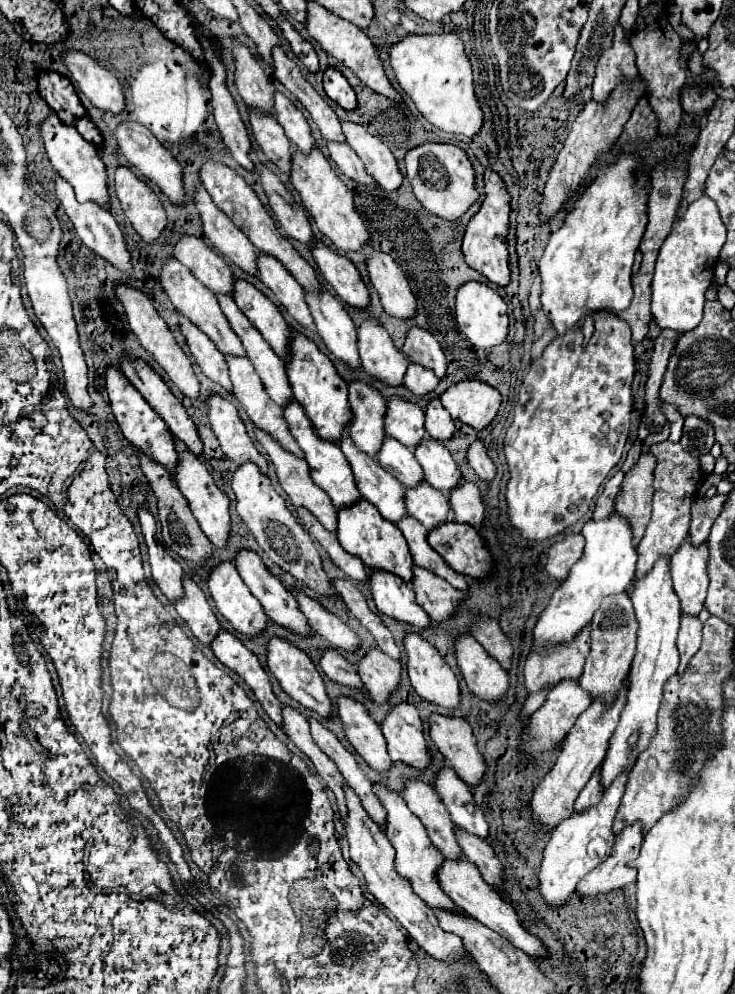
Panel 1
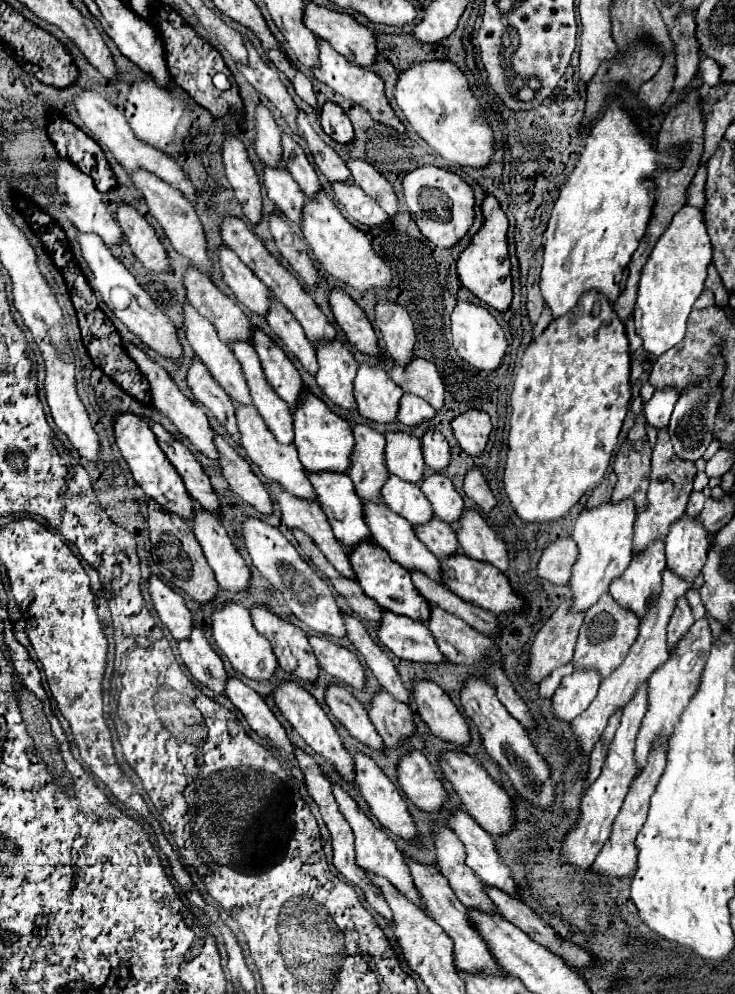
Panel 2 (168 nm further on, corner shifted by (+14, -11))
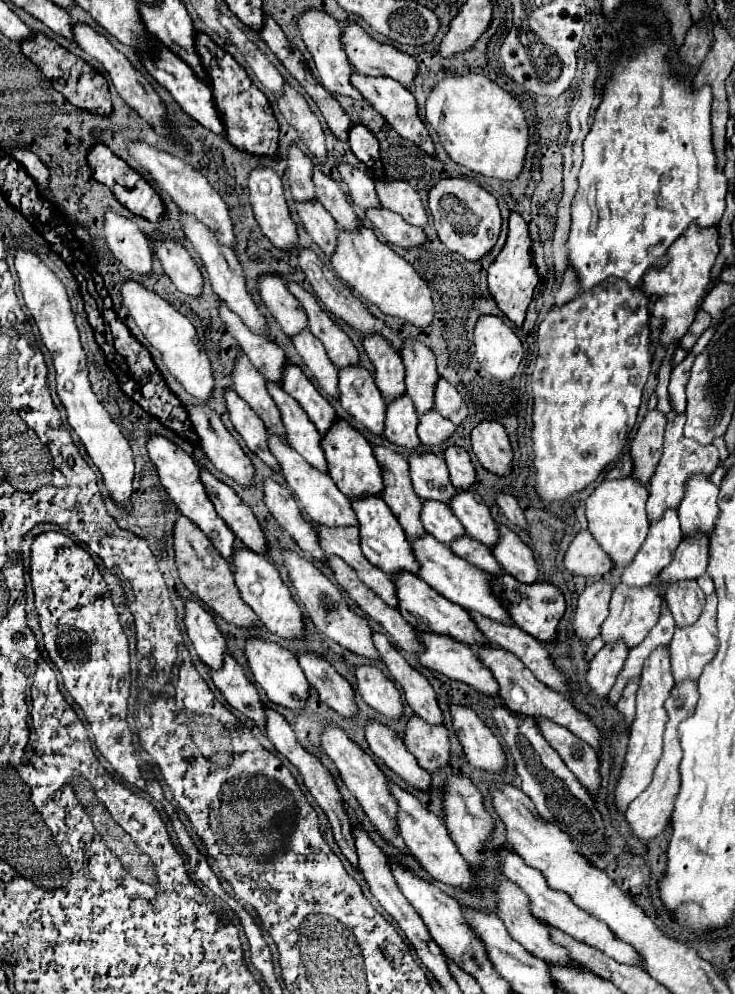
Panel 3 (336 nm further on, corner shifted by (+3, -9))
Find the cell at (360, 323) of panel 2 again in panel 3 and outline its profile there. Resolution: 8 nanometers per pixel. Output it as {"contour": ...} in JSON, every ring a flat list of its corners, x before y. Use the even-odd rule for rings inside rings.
{"contour":[[377,335,365,337,363,347,371,363,375,365,375,385,381,391,381,395,387,401,401,397,405,393,405,385,403,385,405,369,401,355,383,337]]}

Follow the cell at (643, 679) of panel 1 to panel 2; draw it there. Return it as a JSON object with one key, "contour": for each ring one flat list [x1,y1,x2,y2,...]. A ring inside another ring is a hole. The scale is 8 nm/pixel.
{"contour":[[656,541,636,555,630,567,610,583,610,595,620,607,630,609,642,621,648,613,648,605,660,595,664,567,664,543]]}

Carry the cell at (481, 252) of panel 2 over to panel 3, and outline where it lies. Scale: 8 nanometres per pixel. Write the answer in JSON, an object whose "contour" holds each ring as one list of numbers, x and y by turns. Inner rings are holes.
{"contour":[[511,213,507,243,505,243,503,251,499,253,499,257,495,259,495,263,489,267,487,281,489,281,489,291,491,291,497,307,505,313,505,317,513,325,517,325,517,327,523,325,527,307,529,307,529,303,533,299,533,291,535,291,539,279,541,277,537,273,537,265,533,263,533,257,531,257,531,237,529,237,527,223,525,223,525,219,521,215]]}

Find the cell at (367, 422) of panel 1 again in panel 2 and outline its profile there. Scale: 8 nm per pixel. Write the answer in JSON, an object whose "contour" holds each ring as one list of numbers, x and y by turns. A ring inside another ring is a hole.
{"contour":[[354,423,354,449,350,455,348,475,358,497,378,501,380,487,388,477,384,461,384,435,366,423]]}

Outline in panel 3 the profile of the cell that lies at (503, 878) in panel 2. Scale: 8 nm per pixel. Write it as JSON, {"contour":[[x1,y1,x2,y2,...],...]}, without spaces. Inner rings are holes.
{"contour":[[501,849,497,853,501,857,501,869,503,869,505,877,511,879,531,899,531,911,535,913,537,919,545,921,553,929,559,929,563,933,569,933,569,937,573,937,573,939,577,939,577,941,581,941,585,945,591,945,591,947,603,951,607,957,611,957,611,959,615,959,619,963,625,963,625,965,641,965,639,953,629,943,617,939,603,921,591,917,587,911,579,909,573,901,569,901,567,893,561,893,561,891,551,889,547,885,547,881,545,881,545,877,543,877,541,871,525,865,525,861,521,857,517,857,511,849]]}

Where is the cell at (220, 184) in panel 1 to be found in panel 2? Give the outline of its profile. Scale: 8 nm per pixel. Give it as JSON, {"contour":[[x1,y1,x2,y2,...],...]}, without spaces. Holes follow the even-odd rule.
{"contour":[[224,215,222,217,222,223,220,223,220,235,222,235,222,241,244,261,246,267,250,267,258,277,260,281,270,289,270,293,282,301,286,305,286,309,300,321,300,325,304,327,306,331,306,337,316,343,320,339,334,339,336,337,336,331,334,327,328,323,328,319,324,317,324,313,316,307,314,299,304,291,304,287,300,285,300,281,286,269,278,263,278,259,274,255,268,253,264,241,248,227,246,221,238,219,238,217,230,217,230,215]]}

